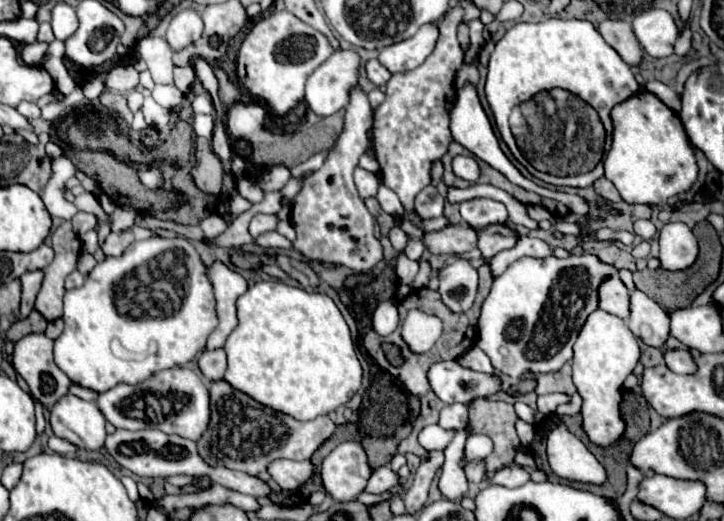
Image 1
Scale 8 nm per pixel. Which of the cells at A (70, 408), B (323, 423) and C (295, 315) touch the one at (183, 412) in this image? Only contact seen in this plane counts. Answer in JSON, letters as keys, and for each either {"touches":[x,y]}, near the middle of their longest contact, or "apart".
{"A":{"touches":[100,411]},"B":{"touches":[210,413]},"C":"apart"}

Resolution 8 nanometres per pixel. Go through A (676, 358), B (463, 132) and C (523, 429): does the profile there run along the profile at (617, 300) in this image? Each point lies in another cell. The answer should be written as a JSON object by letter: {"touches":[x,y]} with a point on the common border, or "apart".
{"A":"apart","B":"apart","C":"apart"}

